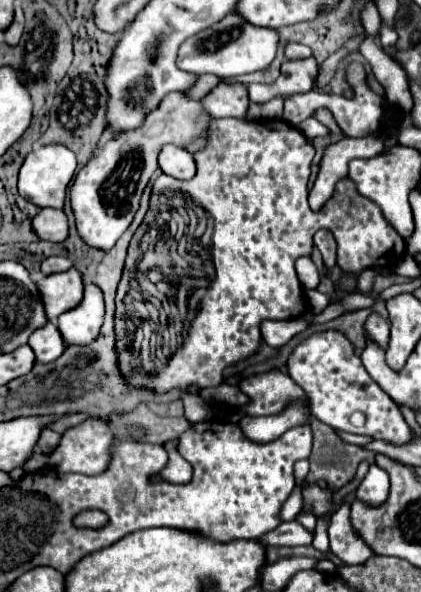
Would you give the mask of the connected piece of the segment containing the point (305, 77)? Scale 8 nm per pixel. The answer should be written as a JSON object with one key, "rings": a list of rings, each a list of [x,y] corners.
{"rings":[[[284,60],[280,76],[272,84],[248,84],[252,102],[268,102],[272,98],[288,98],[292,94],[304,94],[314,90],[318,78],[318,64],[308,60]]]}

